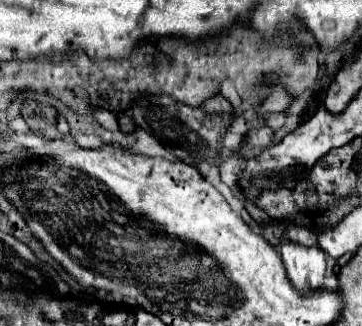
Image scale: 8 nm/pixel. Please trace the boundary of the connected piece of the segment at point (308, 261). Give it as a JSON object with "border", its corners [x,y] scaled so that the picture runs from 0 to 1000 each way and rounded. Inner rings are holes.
{"border":[[[787,745],[776,764],[782,813],[809,880],[831,899],[854,899],[892,874],[898,850],[898,776],[881,758],[837,758],[826,745]]]}

